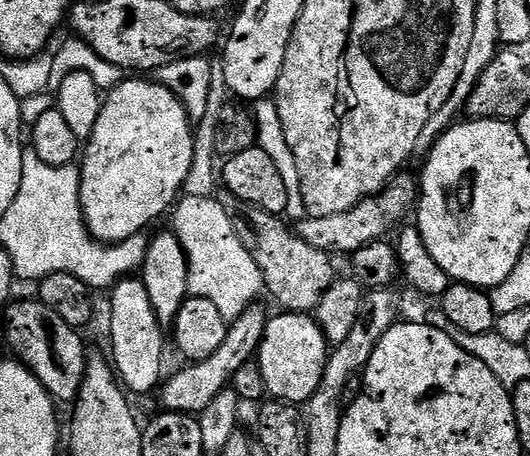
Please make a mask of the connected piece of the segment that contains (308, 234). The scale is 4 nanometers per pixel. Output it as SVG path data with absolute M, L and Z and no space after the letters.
M404 175L393 176L383 192L376 193L375 196L363 200L361 204L342 214L334 214L326 218L314 218L313 216L304 218L300 225L295 225L294 231L303 240L310 242L310 246L318 246L318 250L329 254L337 254L336 252L351 254L370 242L385 239L389 235L387 232L395 233L407 221L404 219L411 212L413 215L418 204L417 177Z

